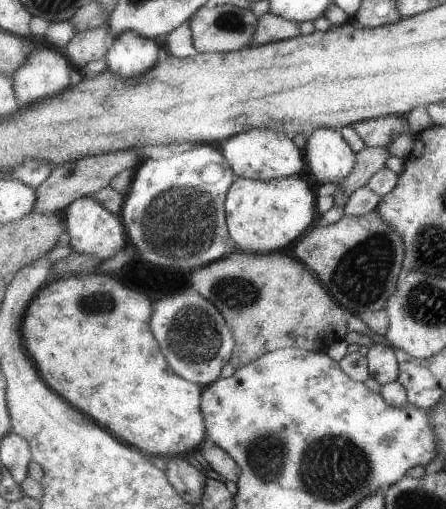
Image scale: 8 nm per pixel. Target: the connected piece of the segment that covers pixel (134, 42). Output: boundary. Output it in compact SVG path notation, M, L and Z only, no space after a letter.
M126 31L111 44L107 60L112 72L122 79L136 79L160 61L165 54L164 47L156 38L142 37L134 31Z

